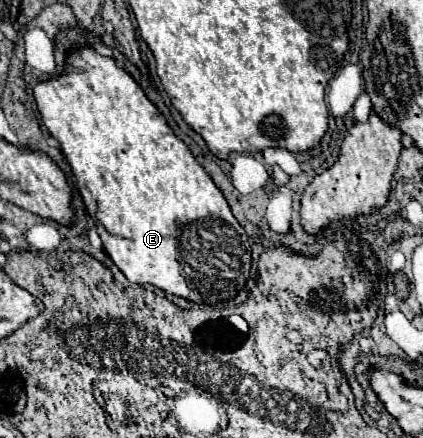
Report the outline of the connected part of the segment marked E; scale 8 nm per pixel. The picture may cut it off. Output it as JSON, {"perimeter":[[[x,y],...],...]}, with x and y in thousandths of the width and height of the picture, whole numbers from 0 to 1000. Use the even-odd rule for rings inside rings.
{"perimeter":[[[189,107],[189,112],[170,112],[165,126],[156,130],[156,148],[147,158],[147,167],[123,171],[109,185],[90,185],[80,194],[80,221],[85,221],[85,240],[95,253],[95,267],[109,285],[109,295],[118,299],[118,308],[142,326],[147,349],[156,354],[170,395],[180,404],[180,427],[194,445],[194,459],[203,468],[208,491],[217,491],[227,500],[227,523],[232,537],[241,546],[246,573],[260,582],[260,591],[270,596],[270,605],[298,628],[298,637],[307,646],[326,646],[326,651],[369,651],[392,669],[449,683],[459,692],[482,692],[482,696],[511,696],[525,692],[544,678],[553,678],[582,646],[586,628],[591,628],[591,546],[582,537],[582,527],[572,523],[572,514],[558,505],[558,495],[548,491],[525,436],[506,422],[506,413],[492,404],[492,395],[482,390],[482,381],[463,368],[463,358],[454,354],[454,345],[444,340],[444,331],[435,331],[435,322],[426,322],[402,285],[392,281],[388,263],[369,249],[369,240],[340,217],[336,199],[293,162],[274,148],[270,130],[246,130],[232,116],[222,116],[217,107]]]}

